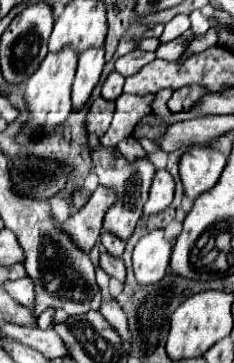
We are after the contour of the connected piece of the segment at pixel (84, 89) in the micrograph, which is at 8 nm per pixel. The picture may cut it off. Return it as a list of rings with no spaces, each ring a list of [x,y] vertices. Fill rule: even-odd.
[[[92,48],[82,52],[82,56],[78,58],[78,68],[72,84],[72,112],[80,112],[86,106],[94,86],[100,80],[102,68],[104,68],[104,48]]]

